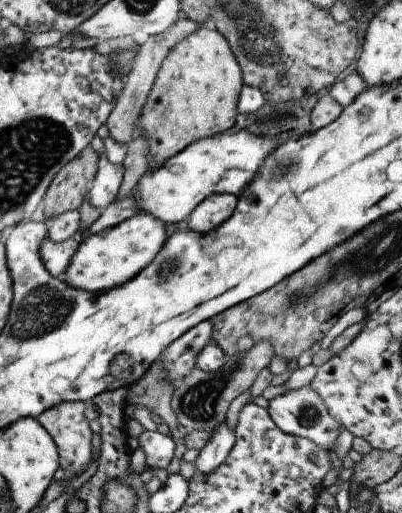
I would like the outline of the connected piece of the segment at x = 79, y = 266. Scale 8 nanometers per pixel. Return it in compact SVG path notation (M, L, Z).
M139 212L115 227L80 236L80 244L75 255L71 257L71 263L67 265L62 280L73 289L85 289L93 293L109 291L141 273L157 257L167 238L163 221L155 215Z

